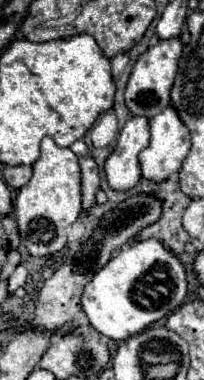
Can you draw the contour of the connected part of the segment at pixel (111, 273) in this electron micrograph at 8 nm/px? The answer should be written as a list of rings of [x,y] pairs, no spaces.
[[[160,239],[122,247],[84,287],[82,309],[90,325],[108,339],[128,339],[176,311],[188,293],[186,269]]]

